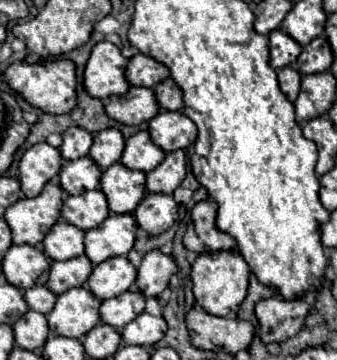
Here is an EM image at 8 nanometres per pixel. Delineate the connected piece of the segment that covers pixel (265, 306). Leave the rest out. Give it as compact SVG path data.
M272 296L256 304L256 318L260 322L260 338L266 344L280 344L296 336L308 316L310 306L304 298L284 300L282 296Z

